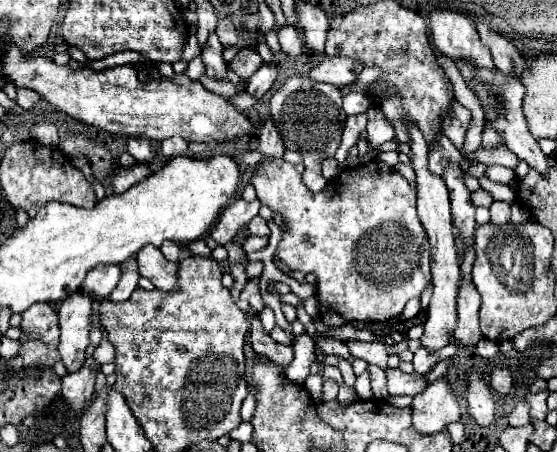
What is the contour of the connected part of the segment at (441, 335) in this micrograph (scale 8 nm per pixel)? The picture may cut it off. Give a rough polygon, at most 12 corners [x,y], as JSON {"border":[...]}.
{"border":[[408,118],[418,216],[432,244],[434,292],[422,346],[448,346],[460,264],[448,190],[428,144]]}

